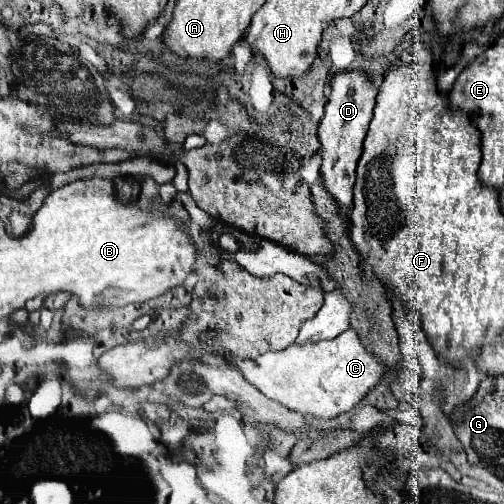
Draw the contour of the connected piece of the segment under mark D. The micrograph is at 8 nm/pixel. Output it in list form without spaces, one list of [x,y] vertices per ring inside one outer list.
[[[360,70],[334,74],[330,80],[330,98],[324,108],[324,118],[318,126],[318,138],[322,144],[322,166],[326,190],[336,198],[342,216],[348,214],[352,206],[352,186],[356,180],[356,162],[362,154],[362,140],[366,138],[368,124],[372,120],[374,98],[378,90],[374,82]]]

